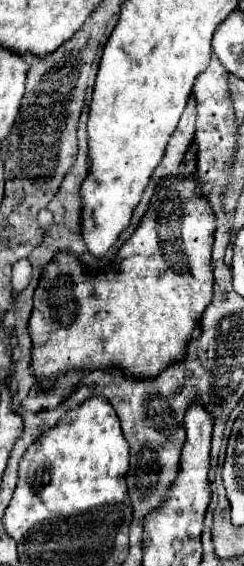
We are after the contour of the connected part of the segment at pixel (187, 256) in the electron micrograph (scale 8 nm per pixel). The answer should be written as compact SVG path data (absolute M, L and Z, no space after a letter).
M166 177L160 183L164 183L164 185L156 187L156 191L154 191L154 195L150 199L150 207L148 207L146 215L140 221L140 227L134 231L134 235L130 239L126 239L120 245L120 249L118 249L118 253L114 257L114 263L106 271L84 275L84 265L78 259L78 255L72 253L72 251L56 251L54 259L42 269L40 283L38 283L38 289L34 293L34 309L32 309L32 317L30 317L30 337L32 337L32 343L34 343L34 347L32 347L32 369L34 369L34 375L36 375L38 385L42 389L50 389L52 383L66 369L78 369L78 367L118 367L118 369L122 369L122 371L126 371L126 373L130 373L130 375L134 375L138 379L148 379L148 377L158 375L160 371L164 371L168 365L180 363L182 355L186 355L186 343L190 341L192 331L198 325L204 309L212 301L214 275L212 275L210 259L212 259L212 243L214 243L216 219L214 219L214 211L212 211L208 199L200 193L200 183L198 183L196 177L186 177L186 179Z

